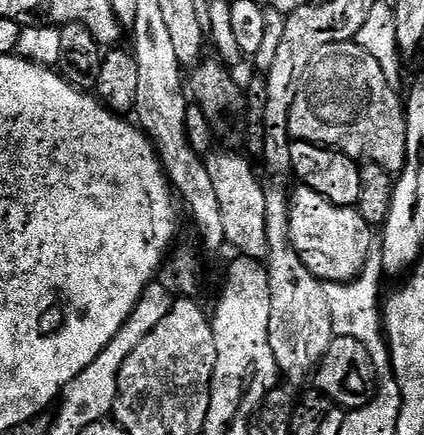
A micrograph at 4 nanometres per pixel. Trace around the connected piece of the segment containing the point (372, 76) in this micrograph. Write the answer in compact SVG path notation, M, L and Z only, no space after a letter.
M357 43L325 46L311 61L311 68L297 88L297 98L289 114L292 140L322 144L352 156L357 162L370 162L387 172L398 174L407 161L407 114L404 101L398 96L396 85L385 78L385 70L362 46Z

